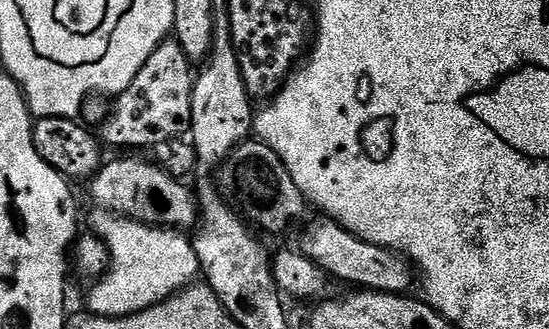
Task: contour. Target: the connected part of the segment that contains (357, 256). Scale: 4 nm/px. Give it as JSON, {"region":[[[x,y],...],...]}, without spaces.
{"region":[[[321,217],[321,222],[310,227],[296,243],[297,249],[305,258],[310,258],[331,279],[339,278],[347,282],[347,287],[363,290],[378,290],[381,294],[411,293],[410,285],[416,282],[416,270],[410,259],[394,250],[380,248],[376,244],[368,244],[368,240],[360,240],[352,232],[348,232],[339,222],[332,218]]]}

